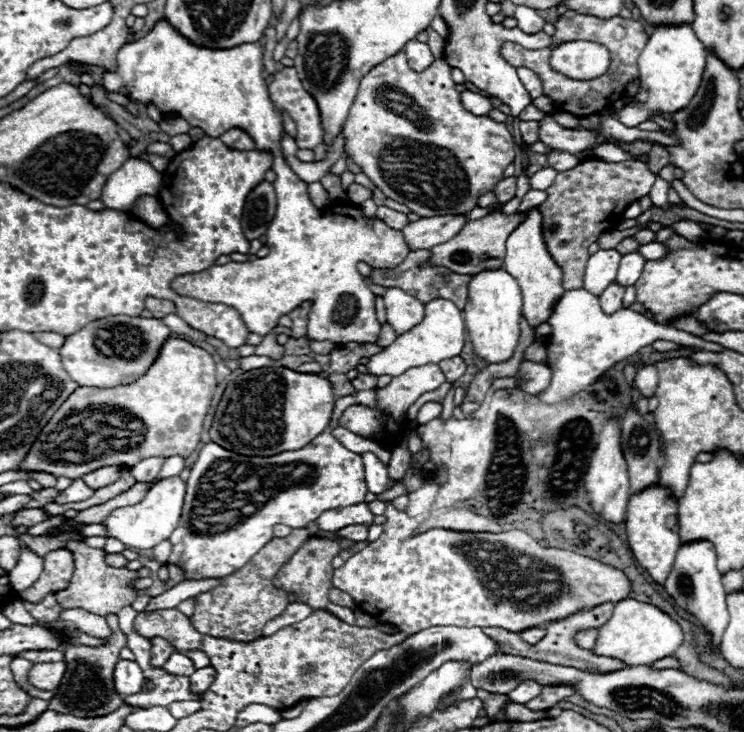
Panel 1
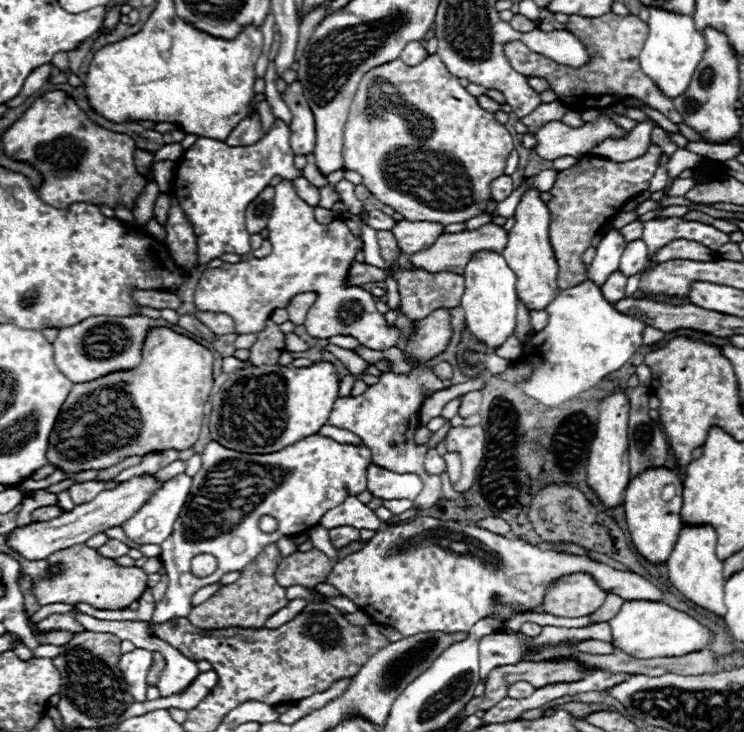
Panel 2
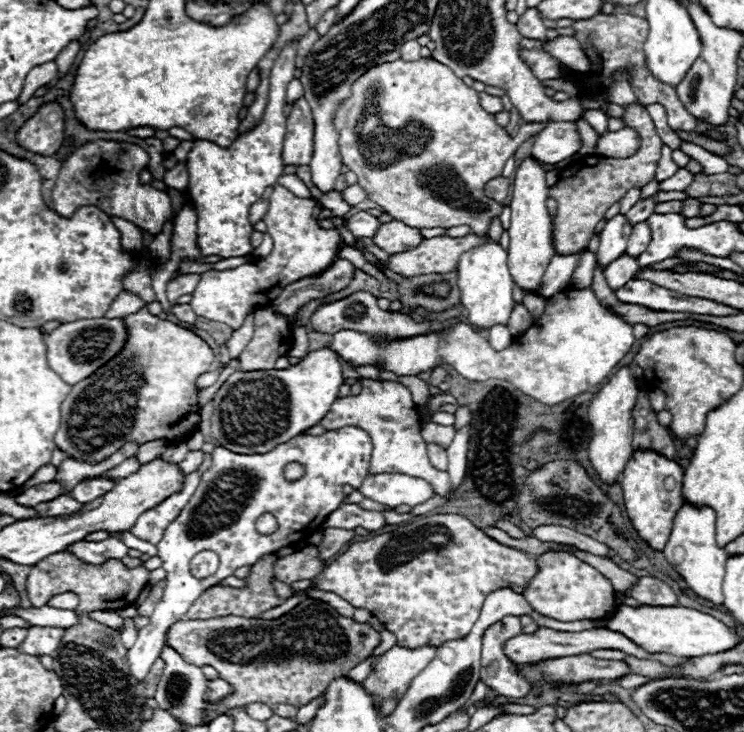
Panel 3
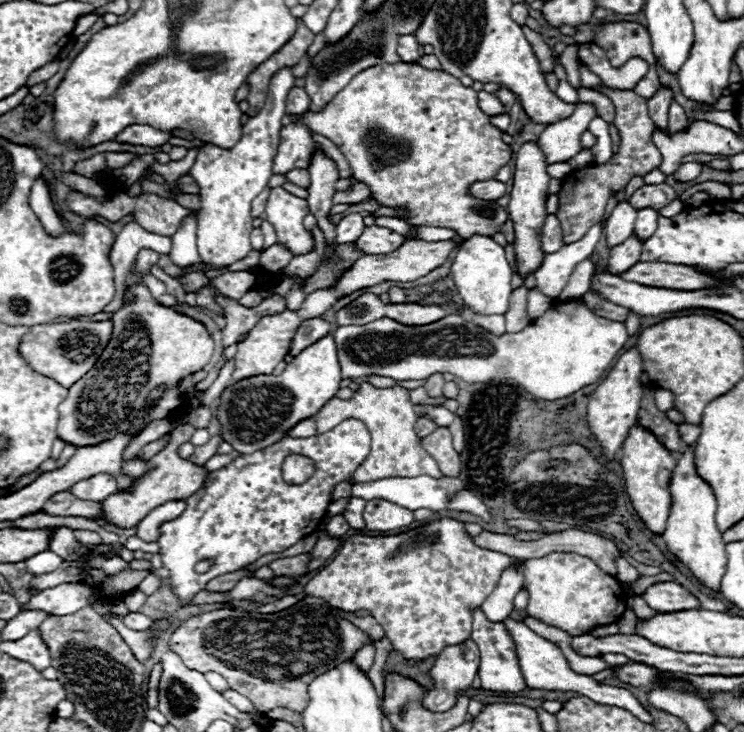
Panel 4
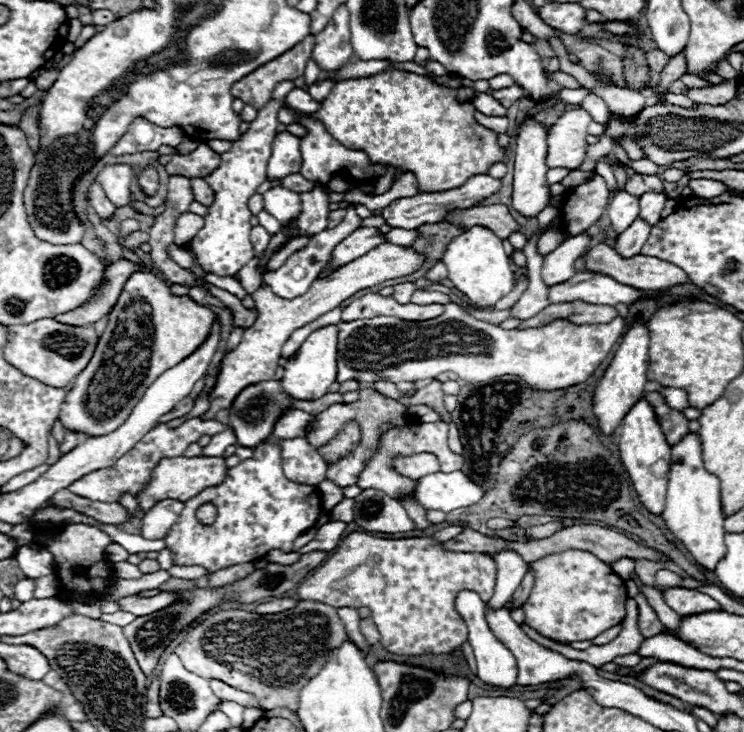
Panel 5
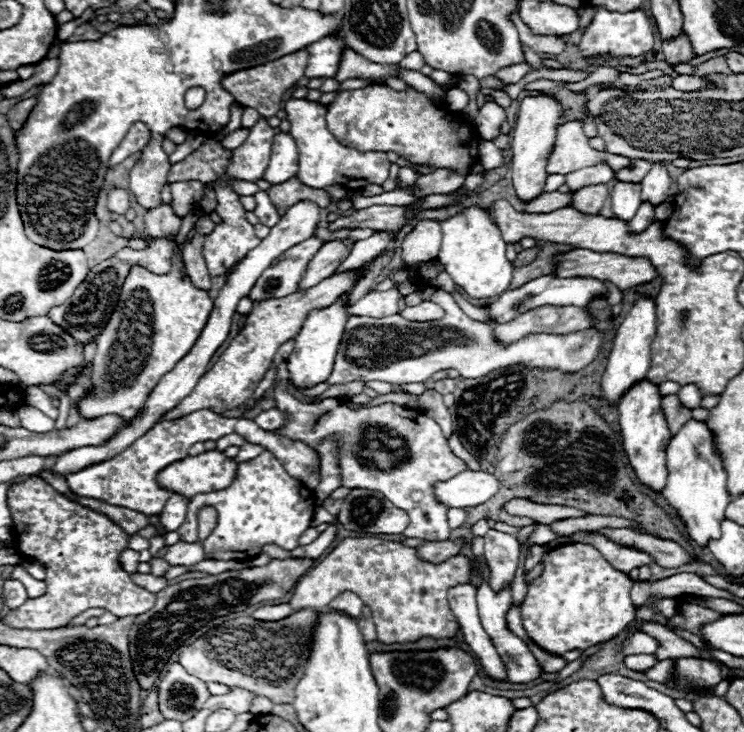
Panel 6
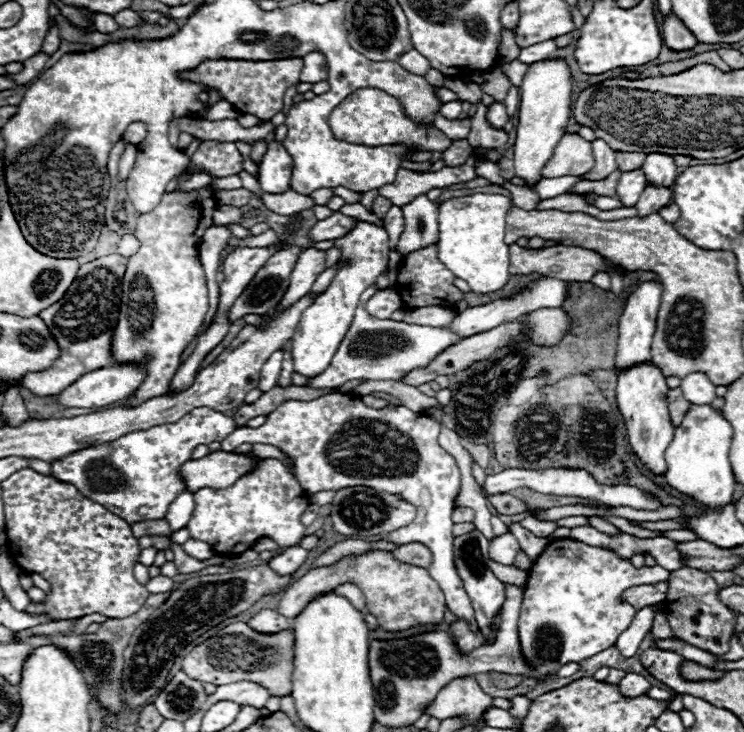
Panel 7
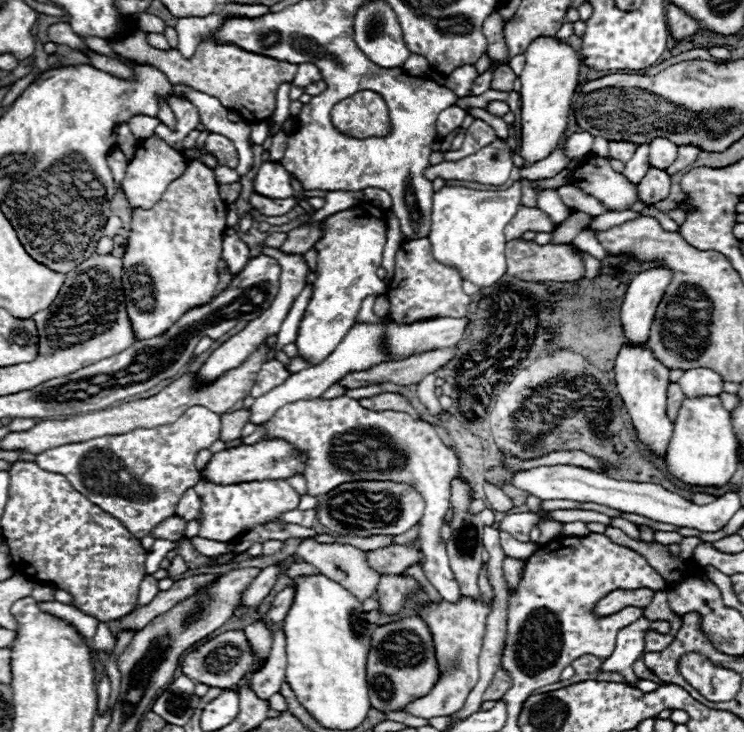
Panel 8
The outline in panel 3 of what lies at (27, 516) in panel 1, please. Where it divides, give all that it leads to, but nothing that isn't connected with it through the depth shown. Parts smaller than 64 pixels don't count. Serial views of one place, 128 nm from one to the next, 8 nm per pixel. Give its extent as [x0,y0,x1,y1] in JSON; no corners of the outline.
[36,494,82,518]

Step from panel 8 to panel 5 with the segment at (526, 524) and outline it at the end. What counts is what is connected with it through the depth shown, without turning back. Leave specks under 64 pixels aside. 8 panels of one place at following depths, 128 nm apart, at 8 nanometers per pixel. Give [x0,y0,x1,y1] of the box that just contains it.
[510,570,534,606]

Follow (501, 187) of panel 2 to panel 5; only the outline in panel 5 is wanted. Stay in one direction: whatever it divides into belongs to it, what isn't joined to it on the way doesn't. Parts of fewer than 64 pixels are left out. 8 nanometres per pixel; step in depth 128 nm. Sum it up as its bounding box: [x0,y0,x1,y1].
[378,174,500,230]

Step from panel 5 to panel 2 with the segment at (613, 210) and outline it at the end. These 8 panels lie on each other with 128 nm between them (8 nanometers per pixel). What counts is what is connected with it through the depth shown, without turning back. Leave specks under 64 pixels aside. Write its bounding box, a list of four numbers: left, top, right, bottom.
[588,228,626,286]

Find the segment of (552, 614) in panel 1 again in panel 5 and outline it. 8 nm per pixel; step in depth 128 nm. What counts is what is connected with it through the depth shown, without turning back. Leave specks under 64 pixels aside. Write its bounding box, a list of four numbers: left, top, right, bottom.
[296,532,722,654]

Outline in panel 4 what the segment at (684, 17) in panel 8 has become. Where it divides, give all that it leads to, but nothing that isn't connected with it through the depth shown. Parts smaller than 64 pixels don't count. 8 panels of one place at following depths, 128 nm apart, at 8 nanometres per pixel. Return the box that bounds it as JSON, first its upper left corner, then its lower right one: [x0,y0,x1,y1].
[648,86,674,130]

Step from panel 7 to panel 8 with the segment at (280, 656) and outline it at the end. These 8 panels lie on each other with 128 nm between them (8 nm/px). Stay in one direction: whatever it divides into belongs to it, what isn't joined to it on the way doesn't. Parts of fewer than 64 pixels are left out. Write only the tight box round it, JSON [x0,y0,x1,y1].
[182,630,254,688]

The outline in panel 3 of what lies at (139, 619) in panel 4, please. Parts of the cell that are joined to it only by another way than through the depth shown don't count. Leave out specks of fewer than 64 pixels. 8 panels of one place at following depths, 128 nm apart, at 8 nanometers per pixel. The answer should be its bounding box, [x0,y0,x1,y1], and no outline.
[122,618,138,648]

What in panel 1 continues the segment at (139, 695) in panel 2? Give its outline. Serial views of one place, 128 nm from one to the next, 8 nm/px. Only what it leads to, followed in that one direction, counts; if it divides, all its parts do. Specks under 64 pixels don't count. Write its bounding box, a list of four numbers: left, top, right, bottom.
[114,660,144,696]

